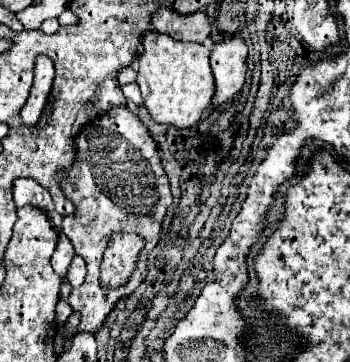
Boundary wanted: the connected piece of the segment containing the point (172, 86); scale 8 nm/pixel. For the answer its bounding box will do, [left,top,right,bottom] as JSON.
[138,31,214,127]

